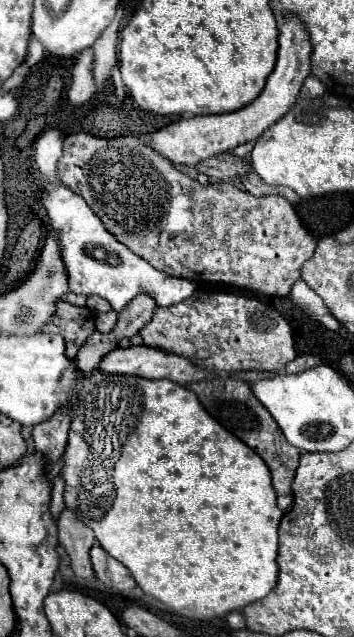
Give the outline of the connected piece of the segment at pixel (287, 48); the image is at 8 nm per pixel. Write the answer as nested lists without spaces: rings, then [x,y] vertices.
[[[290,16],[284,20],[280,26],[280,36],[278,36],[280,48],[278,48],[278,60],[274,72],[268,76],[264,92],[248,106],[244,106],[238,112],[232,114],[214,114],[214,116],[188,116],[180,118],[178,122],[154,132],[150,136],[148,146],[160,152],[166,160],[172,164],[184,164],[184,166],[194,166],[200,164],[206,158],[218,156],[222,152],[228,152],[240,144],[246,144],[250,140],[256,140],[266,128],[276,124],[296,102],[298,92],[306,76],[310,74],[310,40],[302,24],[298,24],[296,18],[290,20]]]

